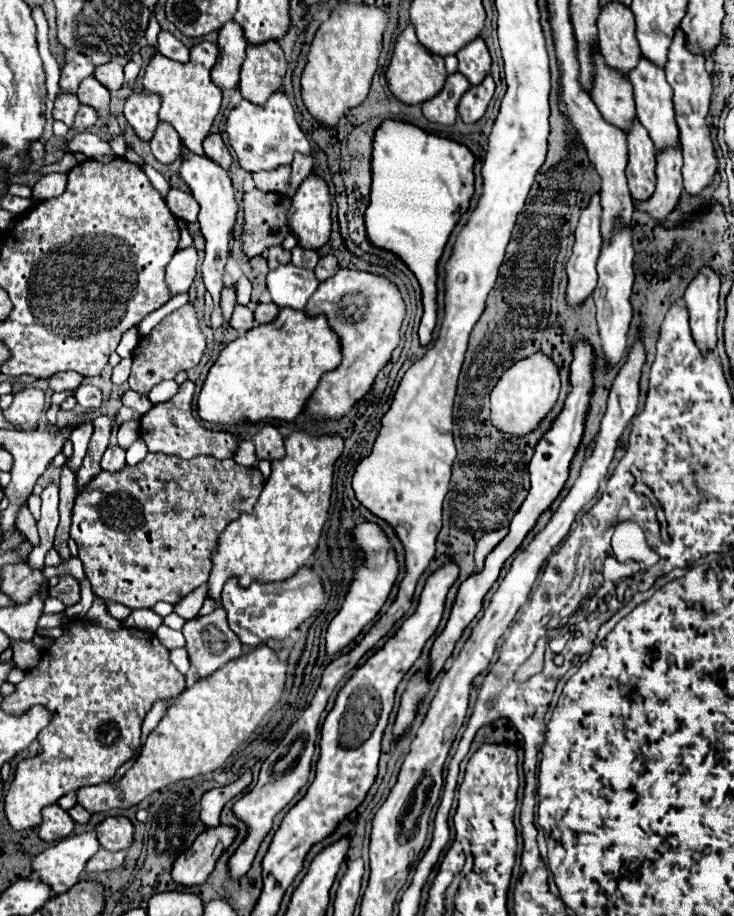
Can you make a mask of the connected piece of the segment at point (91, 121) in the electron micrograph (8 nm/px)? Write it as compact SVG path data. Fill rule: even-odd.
M80 105L78 113L76 113L76 119L74 119L74 125L72 129L76 131L84 131L84 129L92 129L96 125L98 117L96 117L96 111L88 105Z

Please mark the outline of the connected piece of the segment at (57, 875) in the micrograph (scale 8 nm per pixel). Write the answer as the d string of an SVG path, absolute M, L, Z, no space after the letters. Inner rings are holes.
M96 831L70 835L36 855L32 869L52 887L54 893L66 893L78 883L82 869L86 867L88 859L98 853L98 849L100 843L96 839Z

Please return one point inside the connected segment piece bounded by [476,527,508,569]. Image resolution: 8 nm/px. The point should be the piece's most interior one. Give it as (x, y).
(490, 540)

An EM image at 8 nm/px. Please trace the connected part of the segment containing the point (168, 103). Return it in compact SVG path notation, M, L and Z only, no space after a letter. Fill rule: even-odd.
M210 41L196 43L190 49L188 63L168 59L162 53L154 53L154 57L150 59L146 67L144 81L142 81L142 89L146 93L158 93L162 97L160 121L172 123L174 129L180 133L182 143L194 153L204 153L202 141L210 133L210 127L220 111L222 93L210 81L210 69L214 67L216 59L218 59L218 45Z

